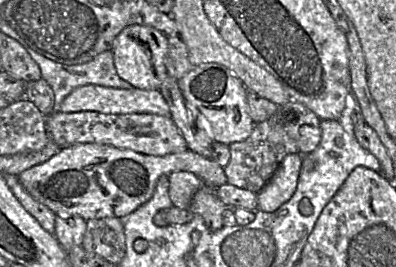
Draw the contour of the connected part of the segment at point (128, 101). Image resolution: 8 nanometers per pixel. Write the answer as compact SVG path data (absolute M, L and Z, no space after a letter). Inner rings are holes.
M85 85L74 89L60 104L62 113L93 111L103 114L146 113L170 117L160 90L117 89Z

